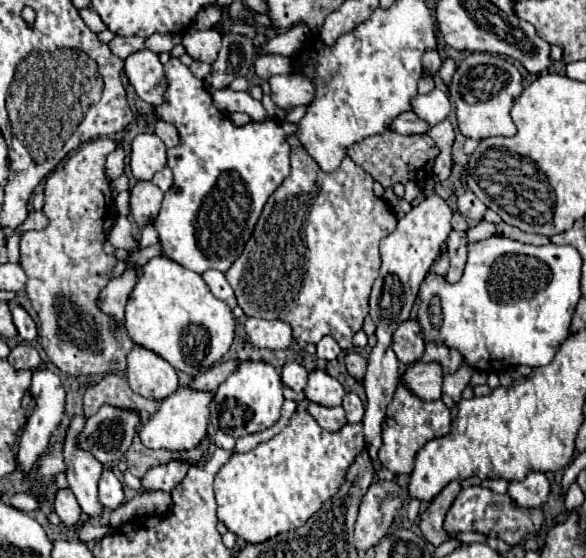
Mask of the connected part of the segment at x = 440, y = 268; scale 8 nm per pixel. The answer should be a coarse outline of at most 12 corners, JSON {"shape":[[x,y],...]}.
{"shape":[[447,244],[441,246],[441,256],[433,264],[431,272],[445,276],[449,270]]}

